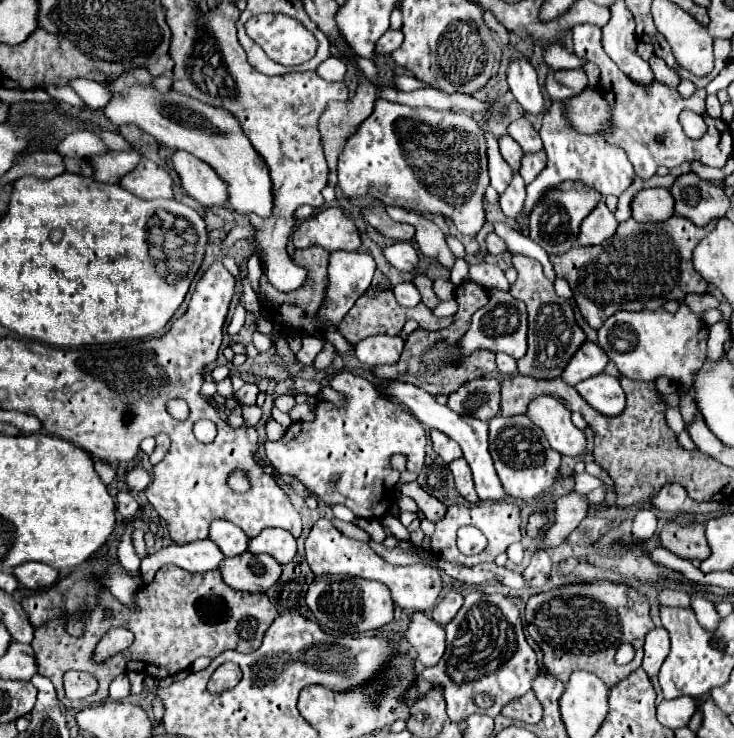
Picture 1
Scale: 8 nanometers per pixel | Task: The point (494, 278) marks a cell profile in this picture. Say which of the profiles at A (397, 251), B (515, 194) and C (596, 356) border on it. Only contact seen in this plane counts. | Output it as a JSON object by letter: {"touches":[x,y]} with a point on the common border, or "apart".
{"A":"apart","B":"apart","C":"apart"}

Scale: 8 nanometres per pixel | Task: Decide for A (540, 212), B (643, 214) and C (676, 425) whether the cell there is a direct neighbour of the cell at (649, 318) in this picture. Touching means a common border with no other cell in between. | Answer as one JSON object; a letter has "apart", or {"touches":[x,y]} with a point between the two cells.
{"A":"apart","B":"apart","C":{"touches":[682,418]}}

